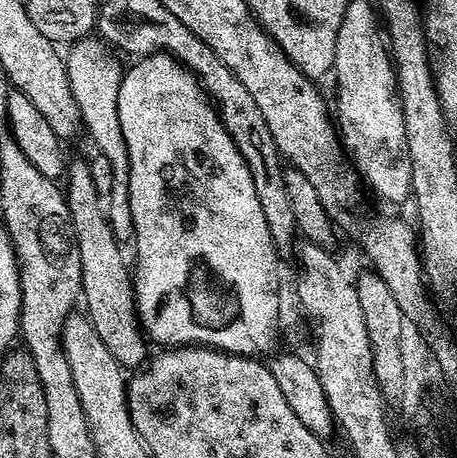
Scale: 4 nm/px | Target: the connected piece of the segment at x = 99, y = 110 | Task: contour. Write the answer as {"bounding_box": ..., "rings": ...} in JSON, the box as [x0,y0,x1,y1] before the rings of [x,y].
{"bounding_box":[66,44,132,240],"rings":[[[76,44],[71,47],[72,55],[67,55],[66,65],[68,79],[74,92],[74,98],[80,108],[80,117],[86,134],[92,137],[92,142],[97,146],[99,153],[110,162],[113,174],[113,186],[106,193],[106,213],[108,223],[114,236],[121,240],[131,239],[132,213],[130,212],[130,156],[126,152],[126,140],[122,136],[118,110],[118,92],[122,77],[121,67],[111,66],[100,55],[96,46]]]}

